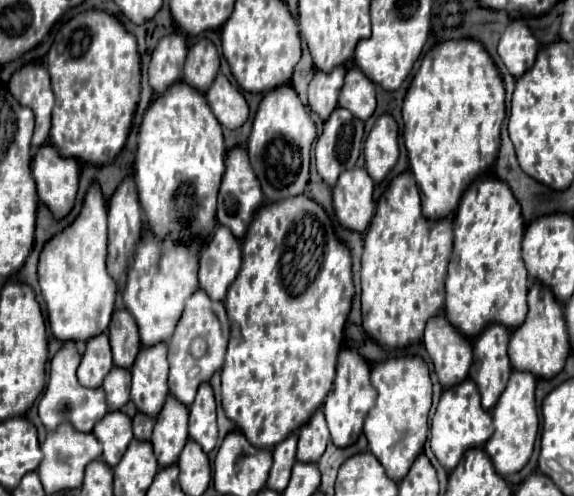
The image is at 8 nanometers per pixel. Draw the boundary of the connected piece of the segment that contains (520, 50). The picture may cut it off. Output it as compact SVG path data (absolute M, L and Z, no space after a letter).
M514 19L500 37L498 53L508 71L514 77L520 77L532 67L532 61L538 53L538 41L532 37L528 25L522 19Z

